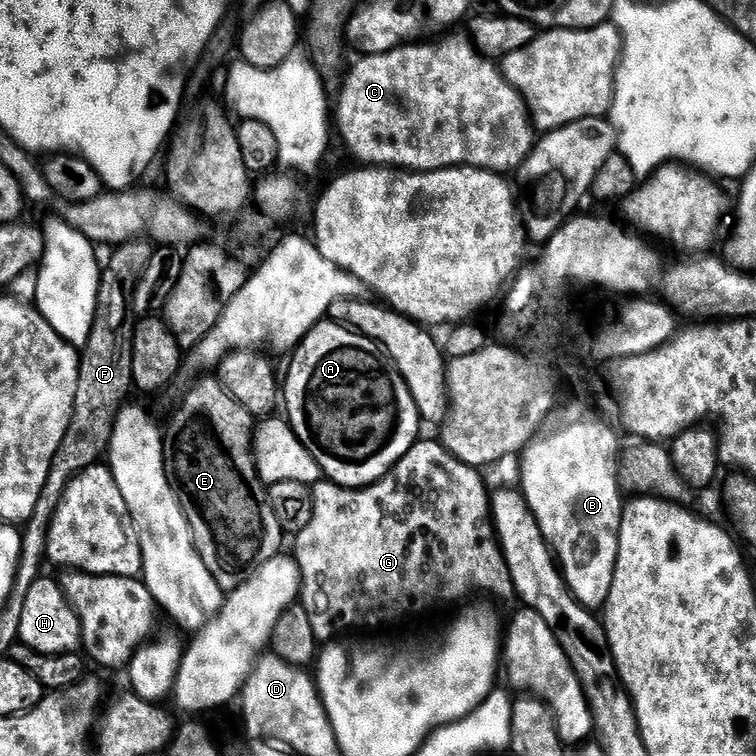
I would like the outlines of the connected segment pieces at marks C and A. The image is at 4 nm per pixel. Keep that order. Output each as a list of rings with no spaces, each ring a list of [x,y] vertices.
[[[467,39],[464,40],[440,40],[435,42],[409,42],[389,52],[379,52],[373,56],[367,54],[359,57],[360,61],[348,72],[344,85],[340,88],[340,101],[334,104],[334,128],[340,131],[344,144],[360,159],[364,166],[383,166],[397,170],[410,172],[437,172],[443,168],[485,168],[488,172],[509,174],[521,167],[527,160],[529,153],[538,139],[537,129],[533,128],[528,110],[524,107],[524,101],[508,85],[504,79],[504,73],[496,68],[491,59],[481,56]]]
[[[325,318],[307,332],[303,340],[296,345],[290,359],[292,361],[288,364],[288,377],[285,380],[283,377],[282,380],[282,408],[284,406],[285,410],[288,411],[286,423],[291,428],[292,433],[302,442],[302,446],[307,450],[311,463],[316,463],[328,475],[325,477],[331,483],[339,484],[342,488],[367,488],[369,484],[374,484],[377,480],[381,480],[416,445],[417,440],[421,439],[422,432],[420,432],[420,427],[422,427],[422,421],[420,411],[406,386],[406,382],[382,355],[380,345],[369,336],[361,336],[360,333],[354,332],[350,328],[345,328],[343,324]]]

